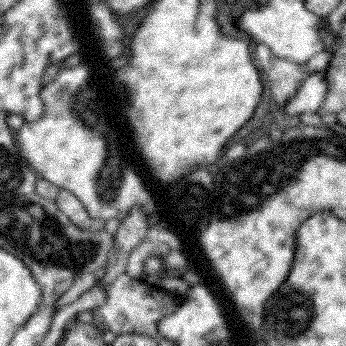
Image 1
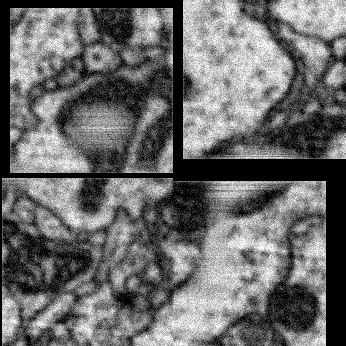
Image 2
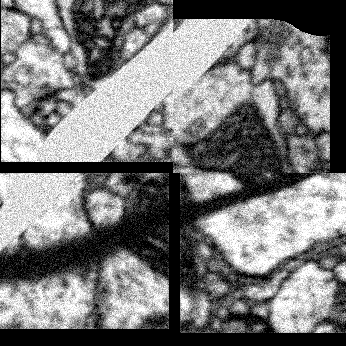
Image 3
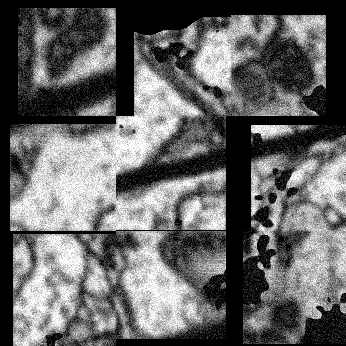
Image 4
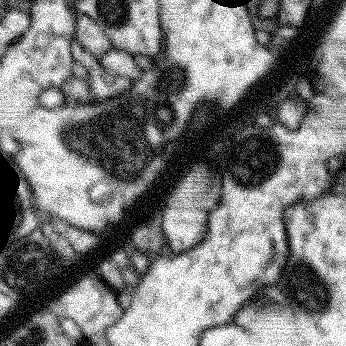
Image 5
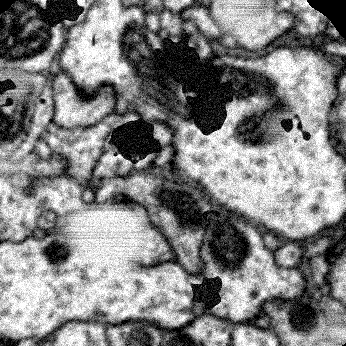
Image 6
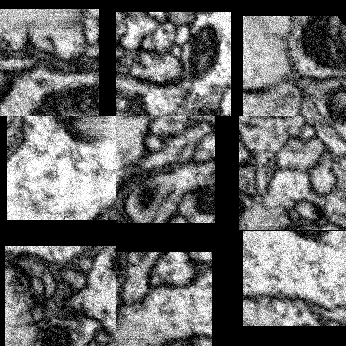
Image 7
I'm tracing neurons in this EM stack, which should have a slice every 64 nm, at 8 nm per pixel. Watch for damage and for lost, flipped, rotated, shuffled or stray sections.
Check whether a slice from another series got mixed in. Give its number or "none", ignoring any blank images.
none

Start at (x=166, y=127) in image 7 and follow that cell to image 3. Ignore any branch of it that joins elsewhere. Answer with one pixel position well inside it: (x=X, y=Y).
(x=159, y=141)

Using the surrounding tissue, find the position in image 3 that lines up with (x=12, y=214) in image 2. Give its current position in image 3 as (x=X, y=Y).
(x=151, y=0)

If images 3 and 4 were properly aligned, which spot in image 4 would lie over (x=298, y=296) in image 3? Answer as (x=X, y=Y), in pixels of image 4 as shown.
(x=224, y=66)

